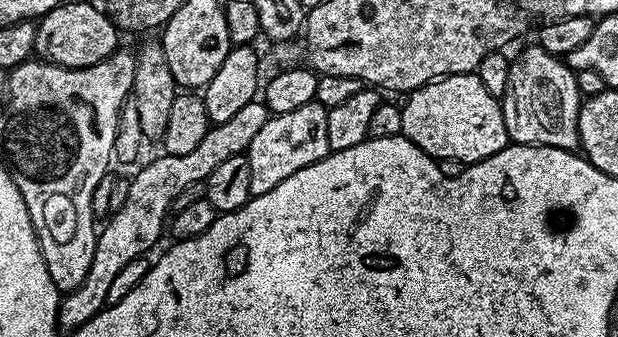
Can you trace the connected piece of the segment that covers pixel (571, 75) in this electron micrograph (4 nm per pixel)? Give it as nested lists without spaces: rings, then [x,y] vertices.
[[[535,43],[529,44],[529,49],[521,51],[512,61],[512,70],[510,71],[510,79],[512,84],[509,85],[507,93],[502,98],[504,107],[504,118],[506,119],[506,131],[509,138],[518,145],[549,145],[550,147],[558,147],[559,149],[570,149],[573,151],[580,149],[580,131],[578,125],[578,117],[580,115],[580,106],[582,104],[582,94],[580,88],[576,85],[576,73],[569,69],[567,64],[561,58],[555,57],[547,53],[541,45]]]

